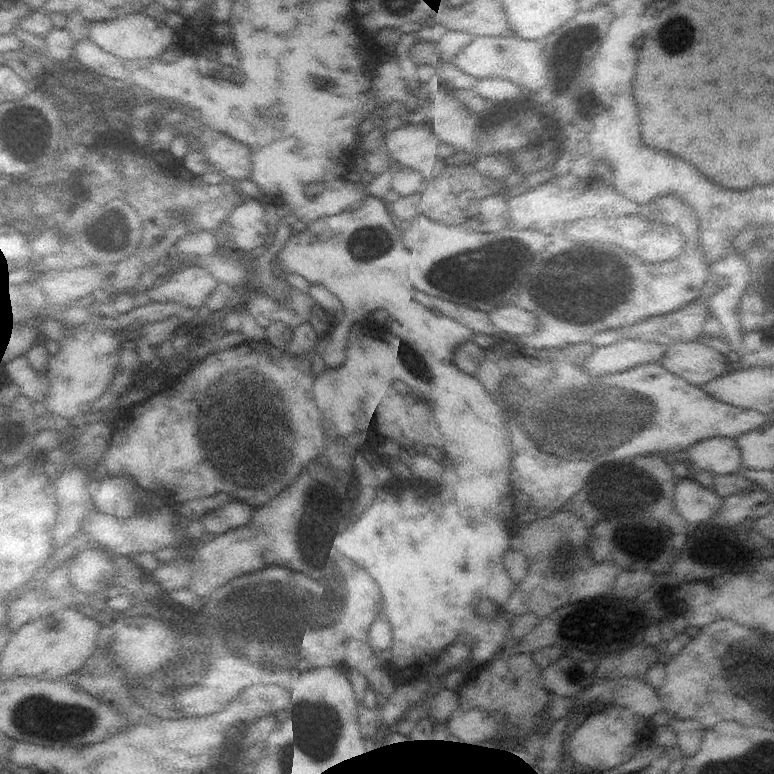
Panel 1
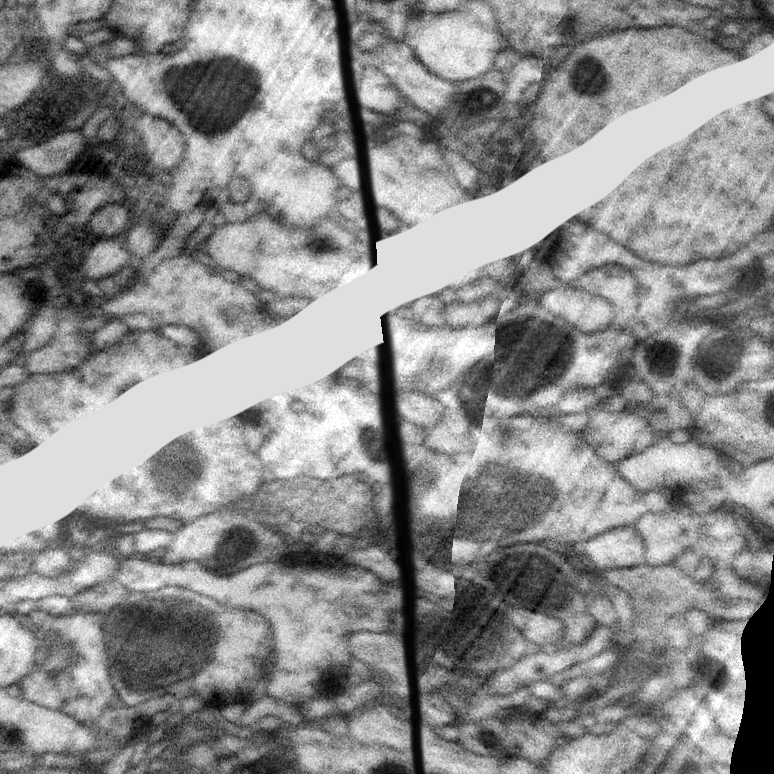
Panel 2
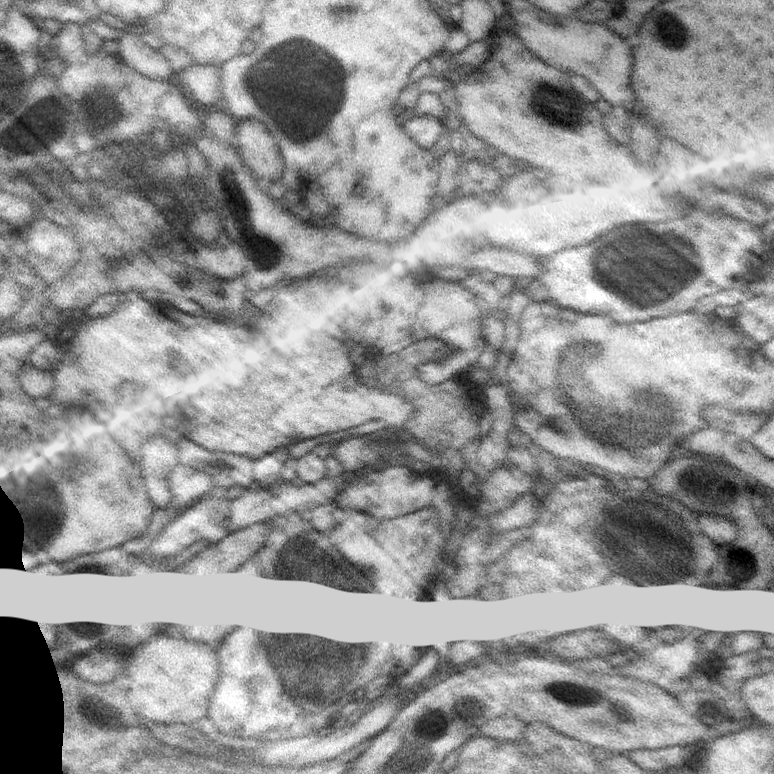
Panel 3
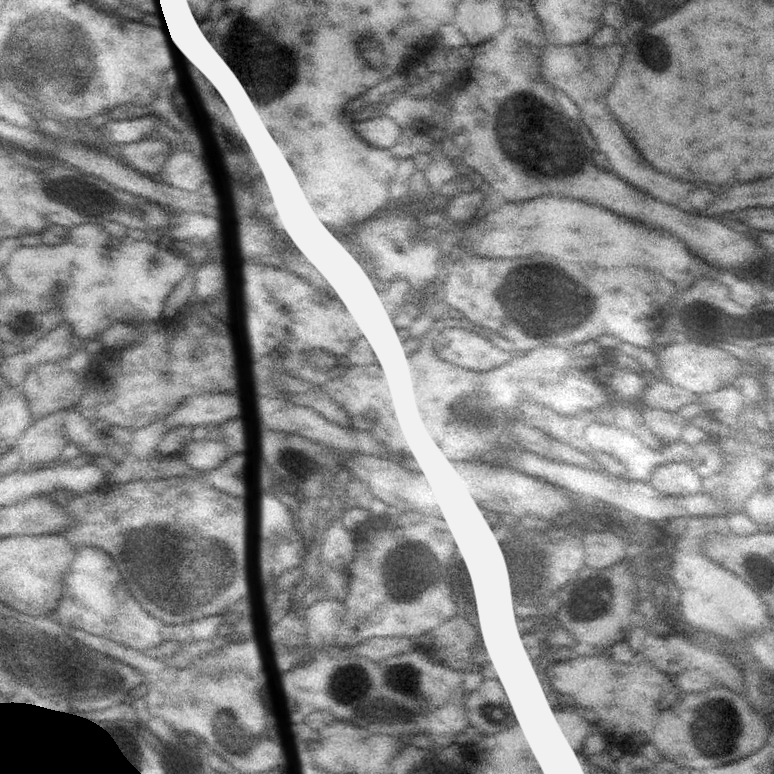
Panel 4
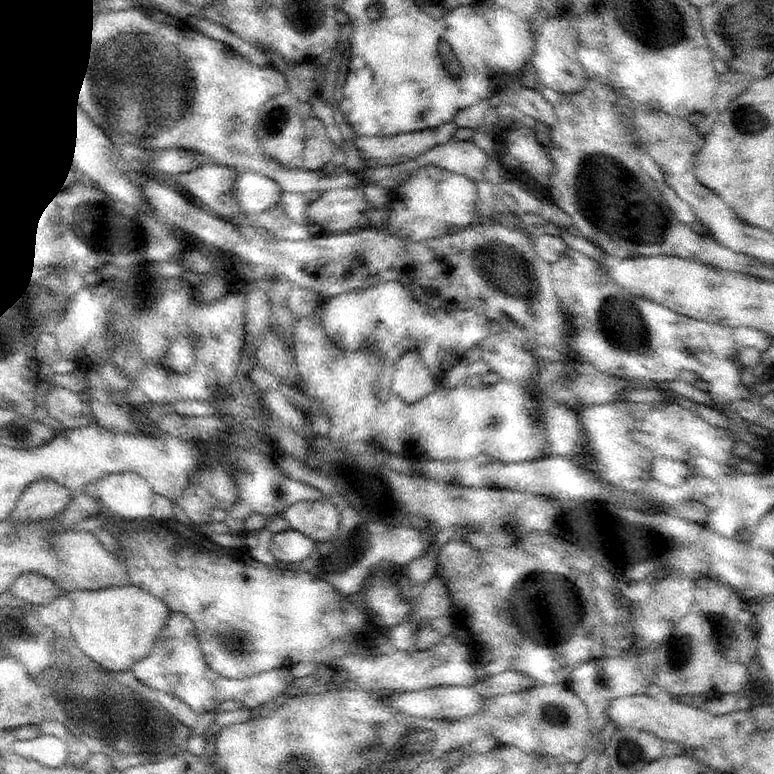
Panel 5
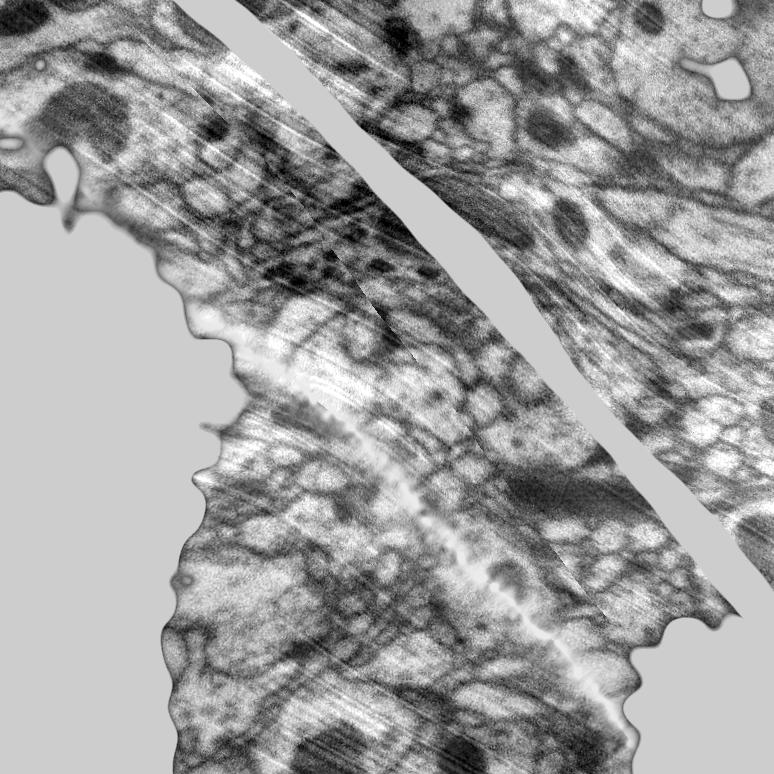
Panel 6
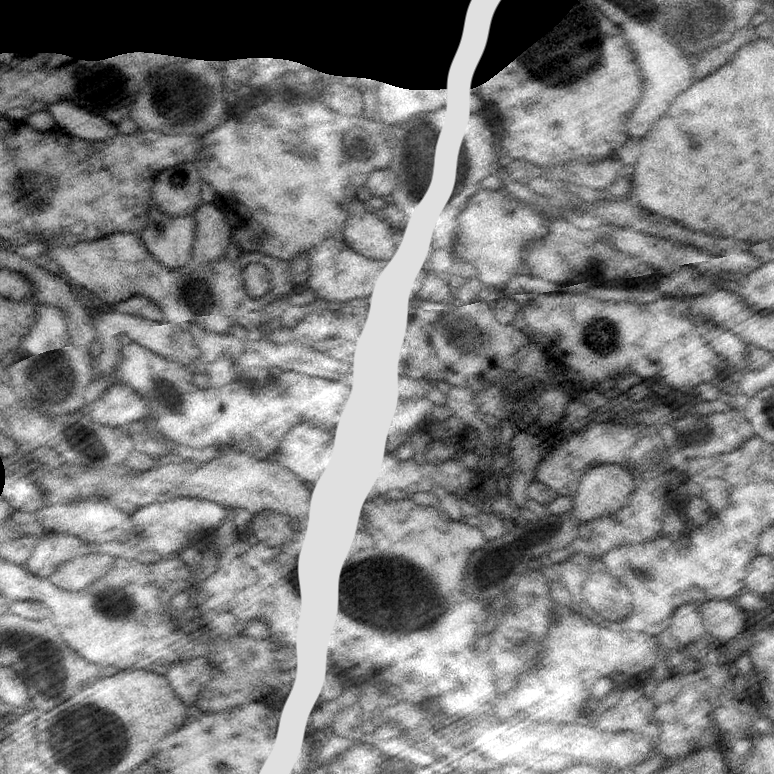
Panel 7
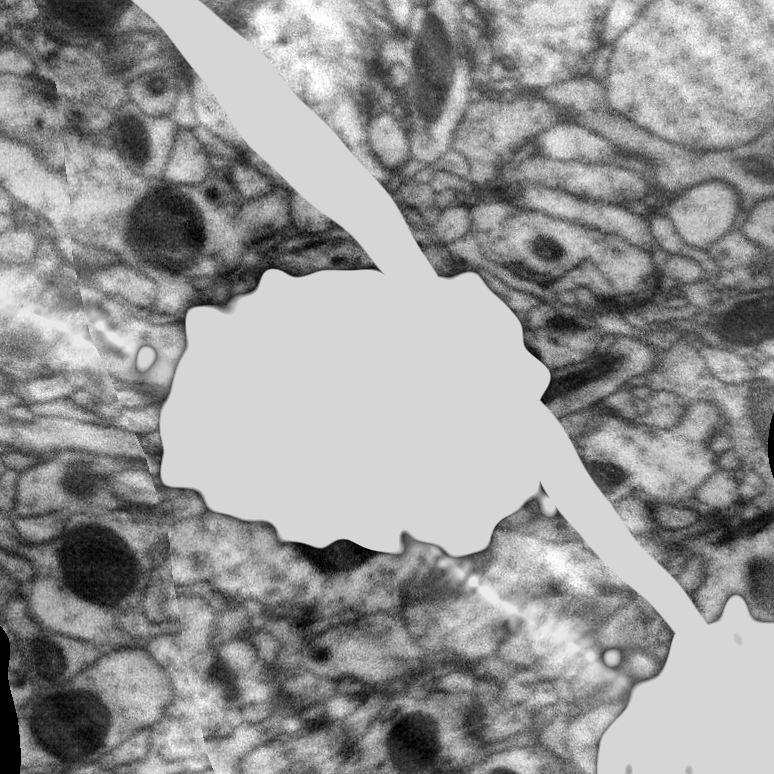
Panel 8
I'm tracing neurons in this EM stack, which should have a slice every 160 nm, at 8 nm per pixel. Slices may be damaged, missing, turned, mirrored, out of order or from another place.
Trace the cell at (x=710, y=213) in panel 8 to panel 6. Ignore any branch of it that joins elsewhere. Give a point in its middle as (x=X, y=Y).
(x=766, y=169)

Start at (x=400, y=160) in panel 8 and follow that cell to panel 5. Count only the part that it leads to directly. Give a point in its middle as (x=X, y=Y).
(x=152, y=77)

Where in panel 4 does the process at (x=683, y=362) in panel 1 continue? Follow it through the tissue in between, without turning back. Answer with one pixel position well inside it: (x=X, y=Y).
(x=698, y=367)

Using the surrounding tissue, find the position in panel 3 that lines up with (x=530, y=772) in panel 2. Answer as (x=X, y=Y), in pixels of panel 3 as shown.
(x=755, y=715)

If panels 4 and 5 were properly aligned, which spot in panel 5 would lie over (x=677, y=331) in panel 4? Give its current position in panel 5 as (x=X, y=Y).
(x=769, y=375)

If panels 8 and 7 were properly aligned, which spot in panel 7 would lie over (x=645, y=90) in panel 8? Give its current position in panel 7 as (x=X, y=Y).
(x=671, y=185)

